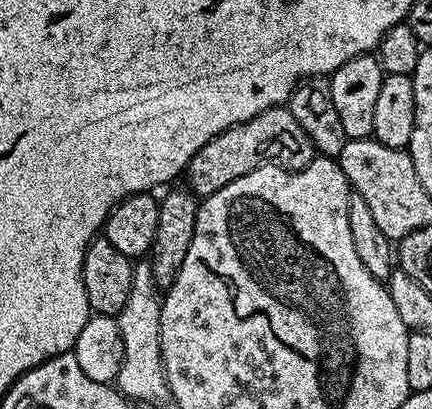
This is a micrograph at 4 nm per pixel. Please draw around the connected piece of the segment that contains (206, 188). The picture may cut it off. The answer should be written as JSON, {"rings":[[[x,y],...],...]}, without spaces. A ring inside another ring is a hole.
{"rings":[[[287,106],[271,107],[258,117],[250,117],[250,121],[242,121],[206,141],[198,153],[188,162],[186,172],[187,186],[193,195],[207,197],[218,193],[230,181],[238,181],[238,177],[246,177],[246,173],[254,173],[254,169],[275,165],[290,171],[301,171],[312,160],[317,158],[318,152],[313,147],[310,137],[294,121],[294,117],[288,112]]]}

